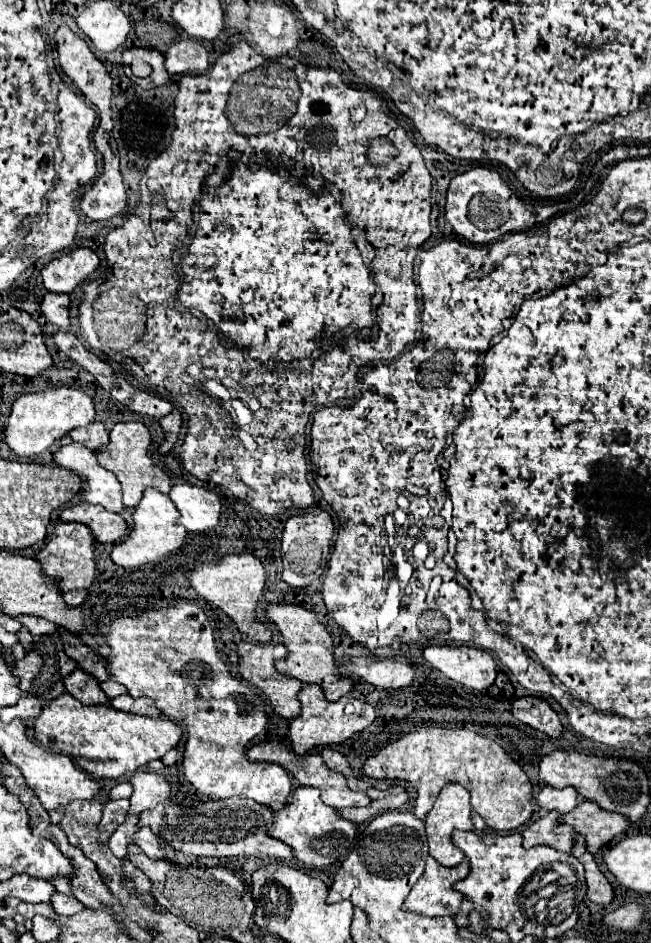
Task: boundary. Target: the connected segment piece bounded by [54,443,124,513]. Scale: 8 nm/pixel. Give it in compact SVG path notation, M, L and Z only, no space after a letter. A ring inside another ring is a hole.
M70 443L54 453L54 463L58 467L74 471L82 479L84 503L102 505L114 513L120 513L124 509L118 479L96 463L94 451L80 447L80 443Z

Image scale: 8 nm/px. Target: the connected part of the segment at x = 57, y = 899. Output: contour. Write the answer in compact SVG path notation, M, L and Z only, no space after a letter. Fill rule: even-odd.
M54 893L52 895L52 905L56 907L56 911L60 911L62 915L74 915L74 913L78 913L78 911L82 911L84 909L84 905L80 903L80 901L76 901L74 897L68 897L68 895L62 895L62 893Z

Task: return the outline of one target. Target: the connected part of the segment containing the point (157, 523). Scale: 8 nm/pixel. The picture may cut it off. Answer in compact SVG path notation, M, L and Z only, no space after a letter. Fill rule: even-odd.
M148 487L142 493L140 503L136 505L136 509L132 511L132 523L128 527L128 535L124 541L120 541L112 551L110 551L110 559L124 567L124 569L134 569L146 563L154 563L160 561L164 557L168 557L170 553L178 551L186 539L186 529L182 525L178 525L178 511L176 505L160 491Z

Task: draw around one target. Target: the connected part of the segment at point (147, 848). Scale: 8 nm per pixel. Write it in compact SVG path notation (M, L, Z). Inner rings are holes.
M142 827L132 835L132 841L152 859L162 859L162 845L158 837L150 831L150 827Z

